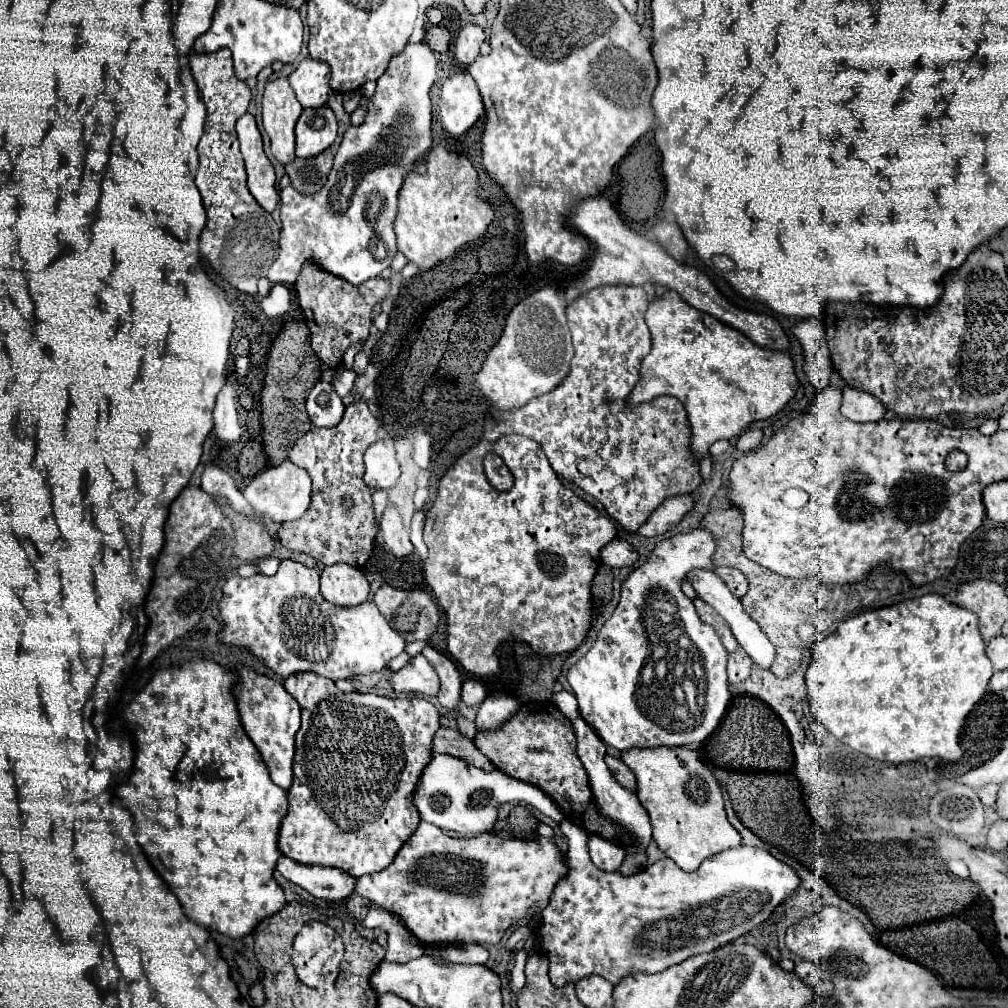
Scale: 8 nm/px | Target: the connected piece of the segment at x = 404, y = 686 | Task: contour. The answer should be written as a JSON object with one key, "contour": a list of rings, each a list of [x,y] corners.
{"contour":[[[416,655],[406,667],[392,675],[392,687],[402,693],[436,697],[440,691],[440,679],[430,661],[424,655]]]}

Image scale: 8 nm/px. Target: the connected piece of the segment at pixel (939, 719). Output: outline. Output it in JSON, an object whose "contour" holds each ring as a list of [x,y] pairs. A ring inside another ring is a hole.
{"contour":[[[938,593],[922,595],[918,599],[902,601],[902,603],[888,605],[888,607],[880,607],[876,611],[858,613],[856,617],[850,617],[848,621],[840,623],[838,629],[834,633],[830,633],[826,639],[813,644],[810,669],[806,673],[810,709],[812,709],[814,717],[838,741],[850,745],[852,749],[856,749],[856,751],[872,757],[872,759],[888,761],[888,763],[908,763],[908,761],[920,761],[924,757],[940,757],[940,759],[946,759],[946,761],[958,761],[962,757],[962,749],[960,749],[960,743],[958,743],[960,729],[964,726],[970,711],[972,711],[972,707],[986,693],[988,681],[994,675],[994,667],[992,667],[990,659],[986,657],[984,647],[986,645],[984,645],[984,639],[982,639],[982,635],[978,631],[978,617],[976,617],[976,613],[970,613],[968,609],[962,609],[962,607],[946,601]]]}

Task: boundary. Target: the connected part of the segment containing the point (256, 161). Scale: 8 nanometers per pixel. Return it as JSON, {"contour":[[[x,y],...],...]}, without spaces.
{"contour":[[[244,113],[236,121],[236,133],[240,139],[240,151],[246,161],[246,173],[248,173],[248,189],[258,199],[258,203],[272,213],[278,205],[278,193],[276,193],[276,175],[274,167],[268,161],[264,149],[262,149],[262,135],[256,127],[256,121],[250,113]]]}

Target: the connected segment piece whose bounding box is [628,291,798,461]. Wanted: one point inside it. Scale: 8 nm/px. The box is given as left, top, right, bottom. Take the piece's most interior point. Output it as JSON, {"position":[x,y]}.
{"position":[724,381]}

